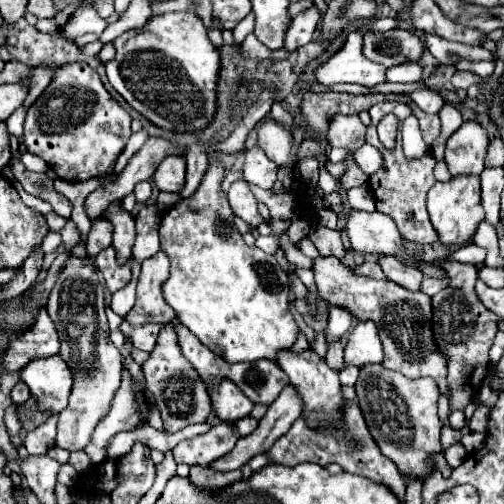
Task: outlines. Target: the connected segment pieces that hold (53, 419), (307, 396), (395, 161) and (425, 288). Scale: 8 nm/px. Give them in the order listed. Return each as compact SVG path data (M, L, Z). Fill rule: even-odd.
M53 415L36 431L26 433L24 447L30 451L30 455L41 455L48 451L50 444L54 441L57 433L58 416Z
M292 349L280 351L276 363L286 371L286 375L290 377L290 383L300 389L300 395L304 399L302 413L306 415L310 427L316 427L320 421L328 421L328 419L334 419L338 415L336 409L342 403L338 373L334 369L330 369L326 365L326 361L314 349L306 349L302 353L294 353Z
M382 101L382 103L376 103L370 107L370 117L372 117L372 123L368 127L368 133L366 133L366 143L378 147L382 153L384 153L384 165L380 171L376 171L374 175L370 175L368 183L372 187L372 193L374 193L374 199L376 199L376 209L380 213L386 213L394 219L396 227L400 229L400 235L406 239L406 241L412 241L412 243L436 243L438 241L438 233L434 231L432 223L430 223L430 217L428 217L428 211L426 211L426 193L428 189L436 183L434 179L434 165L436 165L436 159L434 155L424 155L420 159L414 159L414 161L408 161L404 155L402 155L402 136L398 133L396 139L396 145L392 151L388 151L378 135L376 135L376 125L378 121L386 115L386 113L394 113L400 124L408 117L412 115L410 107L406 103L400 103L400 101Z
M444 275L444 277L440 277L440 279L436 279L436 277L426 277L424 281L422 281L422 293L426 293L426 295L436 295L438 291L442 291L442 289L446 289L450 285L450 277L448 275Z

